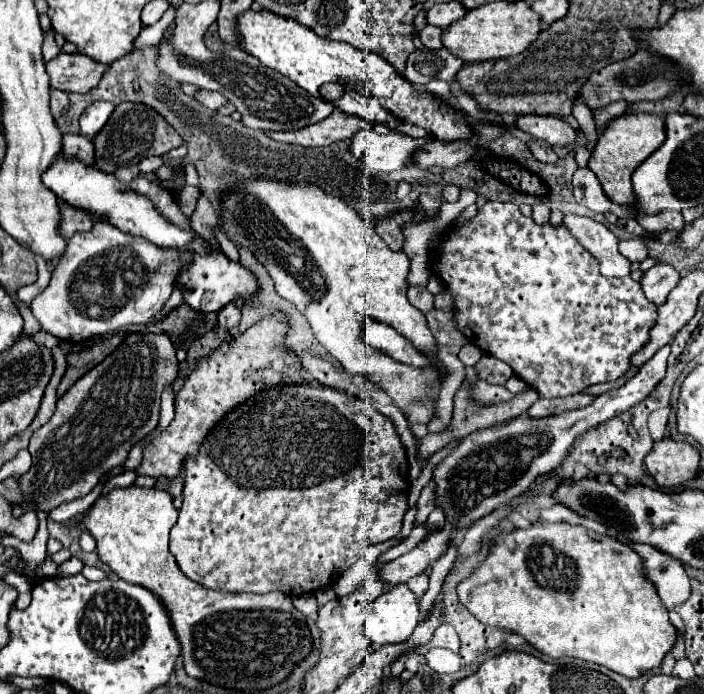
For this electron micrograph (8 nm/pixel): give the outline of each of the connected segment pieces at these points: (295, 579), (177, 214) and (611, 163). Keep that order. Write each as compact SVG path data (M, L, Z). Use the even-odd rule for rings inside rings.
M291 383L273 389L259 391L253 399L233 407L203 439L197 455L189 455L183 465L185 485L183 485L183 505L179 509L179 521L171 529L169 549L179 565L179 569L195 583L201 583L209 589L221 591L251 591L251 593L269 593L281 591L285 595L303 595L315 593L319 587L331 583L331 575L339 577L349 565L353 565L367 545L375 545L387 539L393 539L401 531L403 515L407 511L407 457L405 449L395 433L395 427L389 417L381 415L361 397L349 395L339 389L311 385L311 383Z
M137 177L135 181L131 181L131 189L141 195L147 195L155 203L155 207L163 213L165 219L169 219L171 223L175 223L181 229L191 229L189 219L179 211L175 197L167 189L163 189L161 185L157 185L155 181L145 179L145 177Z
M625 113L607 123L605 131L601 133L593 155L589 159L589 169L597 175L605 195L617 203L633 207L633 185L631 175L661 143L665 141L665 121L661 115L649 113Z

